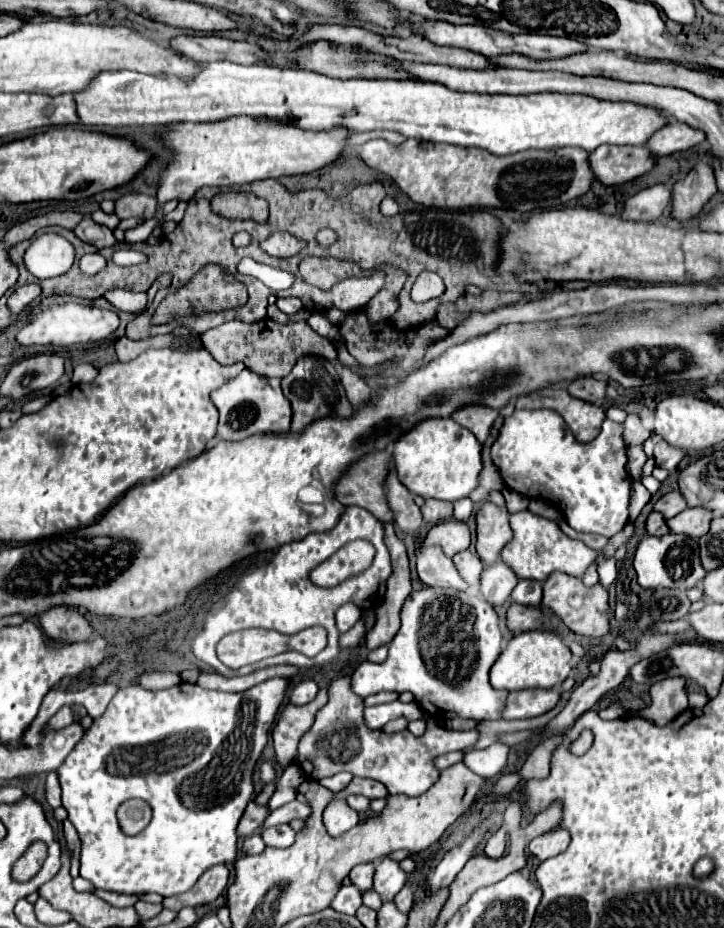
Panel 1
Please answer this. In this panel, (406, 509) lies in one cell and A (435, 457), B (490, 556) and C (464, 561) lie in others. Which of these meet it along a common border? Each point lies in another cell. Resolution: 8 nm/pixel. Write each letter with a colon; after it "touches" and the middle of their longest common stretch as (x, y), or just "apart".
A: touches (402, 482)
B: apart
C: apart

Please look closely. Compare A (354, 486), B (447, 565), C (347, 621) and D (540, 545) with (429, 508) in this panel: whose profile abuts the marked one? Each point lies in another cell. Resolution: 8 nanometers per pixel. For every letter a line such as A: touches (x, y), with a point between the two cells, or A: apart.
A: apart
B: apart
C: apart
D: apart

